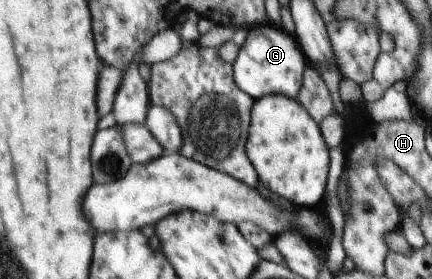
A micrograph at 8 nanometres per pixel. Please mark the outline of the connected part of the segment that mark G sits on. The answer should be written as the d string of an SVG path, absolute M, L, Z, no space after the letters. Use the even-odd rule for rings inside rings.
M266 22L247 29L243 44L231 64L233 83L252 100L265 94L283 94L295 99L300 88L306 60L297 41L281 27Z

